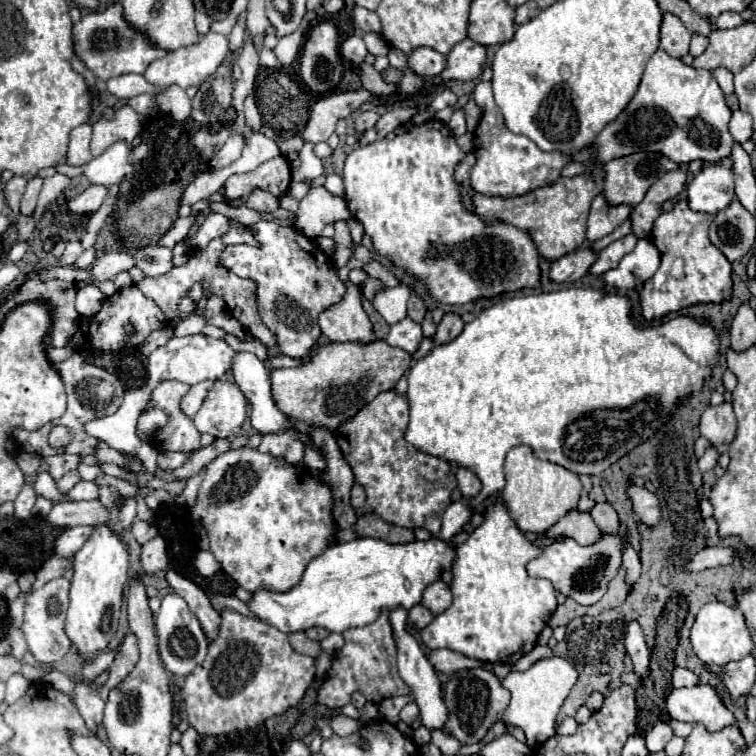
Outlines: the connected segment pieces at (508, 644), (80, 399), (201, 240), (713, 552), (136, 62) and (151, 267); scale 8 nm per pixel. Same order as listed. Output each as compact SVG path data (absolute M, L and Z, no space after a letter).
M493 504L487 508L485 522L475 528L469 538L457 546L457 558L453 562L453 604L435 620L419 632L421 642L427 648L449 648L453 652L459 652L467 658L479 660L479 662L503 662L503 664L515 664L523 654L531 652L537 644L537 638L541 630L547 626L547 620L557 608L557 592L549 580L531 578L525 570L527 562L535 556L539 556L539 548L533 546L517 528L513 518L509 516L507 508L503 504Z
M73 352L73 356L69 360L53 364L53 366L61 374L61 378L65 382L65 388L67 388L67 412L57 420L57 424L65 424L75 432L73 442L67 448L61 448L61 452L79 454L79 456L95 454L95 448L97 448L99 440L93 438L93 436L87 436L87 432L83 432L83 424L87 424L87 420L95 420L99 416L115 414L119 410L119 404L123 402L125 384L115 374L109 374L107 370L85 362L85 358L77 352Z
M211 214L205 218L205 222L199 224L197 232L193 236L189 236L185 242L191 250L203 250L207 248L207 244L213 240L213 238L219 238L227 232L227 226L229 226L229 218L227 216L221 216L221 214Z
M705 546L701 552L697 552L689 562L687 570L705 570L705 568L715 568L715 566L727 566L739 560L735 556L733 548L723 548L723 546Z
M111 4L103 12L93 12L83 16L81 22L73 26L73 42L77 56L101 80L109 80L113 76L129 72L143 74L153 60L163 58L167 54L167 50L155 48L155 44L151 44L147 36L135 32L135 28L131 28L131 24L123 20L123 8L119 8L119 4Z
M149 244L143 248L133 248L129 254L135 258L135 266L145 276L163 276L173 268L173 250L163 244Z

